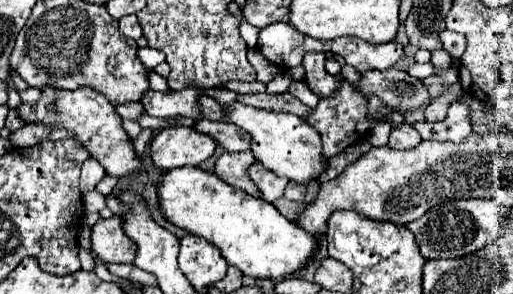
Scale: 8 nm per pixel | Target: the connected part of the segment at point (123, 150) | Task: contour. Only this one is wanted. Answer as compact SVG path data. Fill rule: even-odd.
M80 87L76 91L56 91L56 89L44 89L42 99L32 107L28 103L18 105L20 115L28 123L42 123L52 125L58 129L70 129L76 133L76 137L86 145L88 153L98 159L98 163L106 169L106 175L110 177L138 177L144 171L144 161L140 155L136 155L130 135L122 127L122 117L116 113L116 107L108 103L108 99L100 93L96 93L90 87ZM48 105L54 105L54 111L48 111Z

